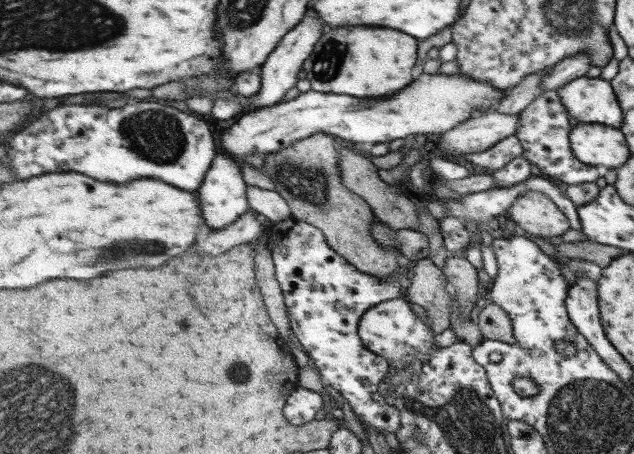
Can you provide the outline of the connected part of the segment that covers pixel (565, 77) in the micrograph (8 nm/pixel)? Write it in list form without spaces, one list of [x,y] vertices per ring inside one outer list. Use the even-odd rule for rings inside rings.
[[[583,52],[583,54],[575,54],[575,56],[569,57],[546,74],[545,81],[543,81],[545,92],[559,91],[561,88],[565,88],[569,82],[589,74],[589,70],[593,67],[589,54]]]

